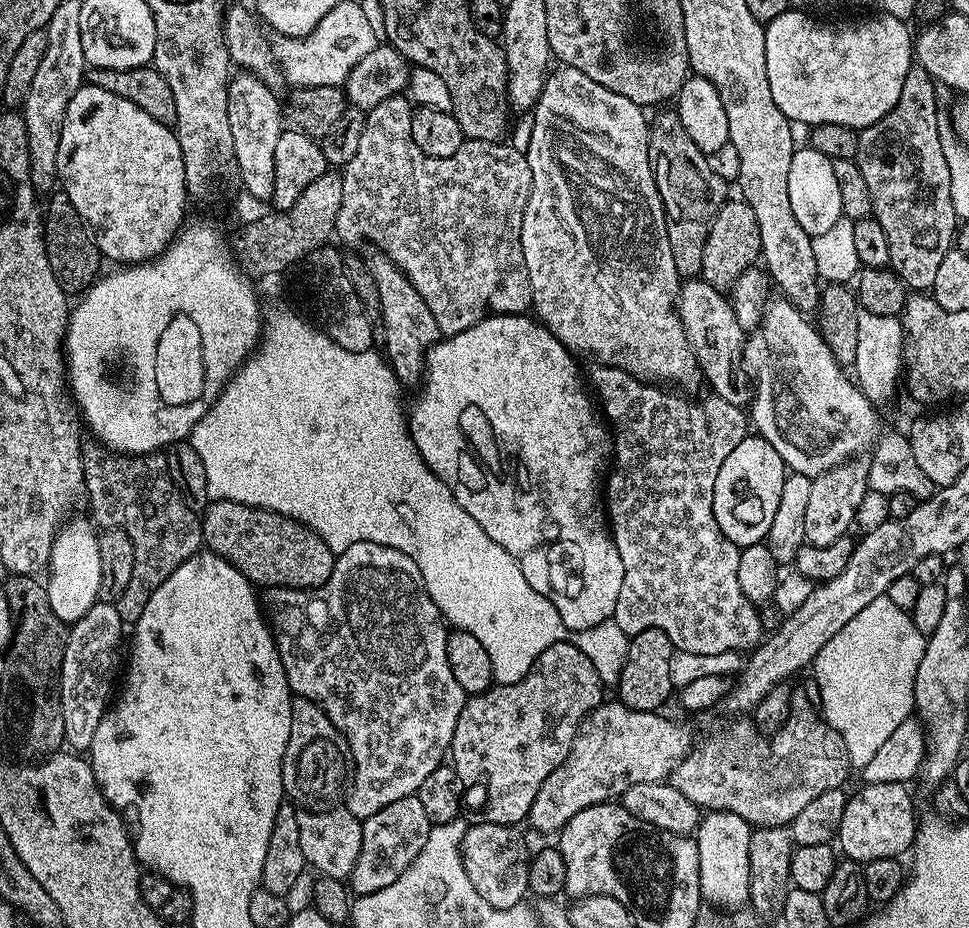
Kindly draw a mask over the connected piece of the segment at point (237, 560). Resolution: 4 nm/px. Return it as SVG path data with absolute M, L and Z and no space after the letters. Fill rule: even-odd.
M212 500L202 513L202 523L207 551L226 558L230 566L234 566L253 586L259 586L261 589L264 587L264 590L274 588L315 590L328 581L334 570L337 553L332 552L330 546L326 546L326 542L322 542L322 538L314 534L314 530L310 530L298 520L290 519L289 516L229 500Z

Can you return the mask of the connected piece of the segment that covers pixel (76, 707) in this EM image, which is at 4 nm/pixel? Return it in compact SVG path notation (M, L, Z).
M92 602L77 618L76 625L68 628L58 691L64 743L69 749L88 750L92 747L94 730L98 730L98 722L102 722L110 707L112 687L118 684L116 667L120 664L120 639L124 632L126 636L126 625L112 602Z

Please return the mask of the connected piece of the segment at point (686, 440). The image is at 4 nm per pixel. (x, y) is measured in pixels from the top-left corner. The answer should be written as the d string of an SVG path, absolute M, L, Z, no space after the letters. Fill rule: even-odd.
M596 366L592 372L592 384L596 387L594 396L602 409L603 419L610 425L610 431L614 437L614 467L606 480L606 519L610 525L612 541L618 546L618 558L622 558L622 570L624 571L622 590L618 590L618 602L614 613L615 624L629 638L647 628L657 628L666 634L666 638L670 638L673 649L688 651L690 654L712 655L721 654L722 651L747 653L761 643L765 632L763 626L760 625L760 616L756 613L759 612L757 605L751 604L738 586L740 549L734 542L730 542L730 538L726 538L726 534L722 534L714 518L714 482L718 482L718 470L722 470L727 456L750 432L750 420L745 409L738 408L715 394L708 394L708 397L702 400L683 400L682 397L675 396L672 390L657 386L652 382L645 382L639 376L627 372L626 369L615 366Z

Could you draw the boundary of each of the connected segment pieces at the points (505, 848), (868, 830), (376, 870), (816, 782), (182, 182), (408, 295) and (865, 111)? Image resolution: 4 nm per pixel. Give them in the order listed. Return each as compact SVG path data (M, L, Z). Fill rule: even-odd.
M476 822L461 844L463 864L474 890L495 909L510 909L523 903L529 893L530 848L516 831L511 825Z
M864 784L861 792L852 792L842 814L838 833L838 848L847 859L867 862L878 858L900 858L913 847L918 827L918 815L912 806L912 796L902 784Z
M415 795L398 798L398 802L390 802L390 806L384 806L378 814L370 814L370 818L362 821L362 850L349 876L349 889L356 896L365 896L398 882L401 874L418 858L422 846L426 846L432 826L426 818L426 809Z
M793 707L792 711L788 714L787 722L769 739L772 741L768 744L768 753L766 753L765 756L765 737L762 735L760 729L756 727L751 719L737 719L740 720L737 724L732 724L729 728L724 728L721 732L714 733L705 744L697 743L692 751L684 757L684 761L674 769L670 777L670 783L678 790L682 790L682 794L686 794L686 798L690 798L690 802L694 802L697 808L701 810L707 810L708 812L733 812L734 814L738 814L738 818L742 818L746 823L756 828L783 828L791 825L792 820L798 818L799 812L803 810L813 798L818 798L818 794L826 794L826 790L830 790L831 788L841 787L841 785L845 783L843 780L847 778L848 772L850 773L848 758L844 755L839 736L836 735L834 729L829 728L828 723L822 719L821 713L817 711L815 707L812 708Z
M85 83L74 98L70 98L62 118L62 138L58 138L56 174L59 187L88 225L105 261L120 260L116 262L131 266L152 260L177 239L185 223L184 207L190 201L190 193L182 162L182 146L178 146L175 131L110 90Z
M372 250L366 256L370 274L374 278L374 286L380 291L379 323L384 323L383 355L391 364L394 374L401 385L408 386L424 375L424 361L428 351L439 344L442 333L438 322L434 322L434 314L430 314L430 306L422 302L422 294L414 290L410 278L405 272L379 250Z
M789 10L778 14L778 18L771 20L765 27L766 76L770 78L770 94L778 106L778 110L782 110L782 114L786 114L786 118L797 125L837 124L838 126L846 126L847 128L855 128L857 130L869 128L874 122L878 122L878 118L890 114L890 110L894 110L894 102L898 102L898 94L902 94L902 82L906 82L906 74L914 67L913 30L911 32L907 28L909 25L905 21L893 18L883 18L884 20L856 20L853 24L819 24L812 16L815 15L809 14L804 10Z

